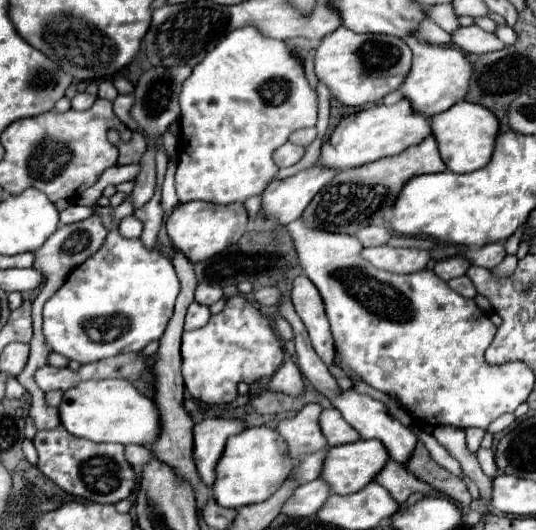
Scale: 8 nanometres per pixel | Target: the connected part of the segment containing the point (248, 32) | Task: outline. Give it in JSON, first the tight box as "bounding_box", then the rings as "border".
{"bounding_box":[176,26,318,204],"border":[[[252,26],[232,30],[210,54],[206,54],[206,58],[198,66],[192,68],[192,74],[186,78],[186,82],[182,86],[182,116],[180,116],[180,144],[178,144],[178,170],[176,170],[178,200],[180,202],[206,200],[212,204],[230,204],[230,202],[244,202],[248,196],[264,192],[268,182],[278,172],[278,166],[272,160],[274,150],[280,148],[292,132],[296,132],[300,128],[316,126],[316,114],[318,114],[318,96],[308,84],[308,80],[304,76],[304,68],[298,66],[298,60],[292,58],[292,52],[284,46],[284,42],[274,40],[274,38],[262,38],[262,34],[258,34],[258,30],[254,30]]]}

